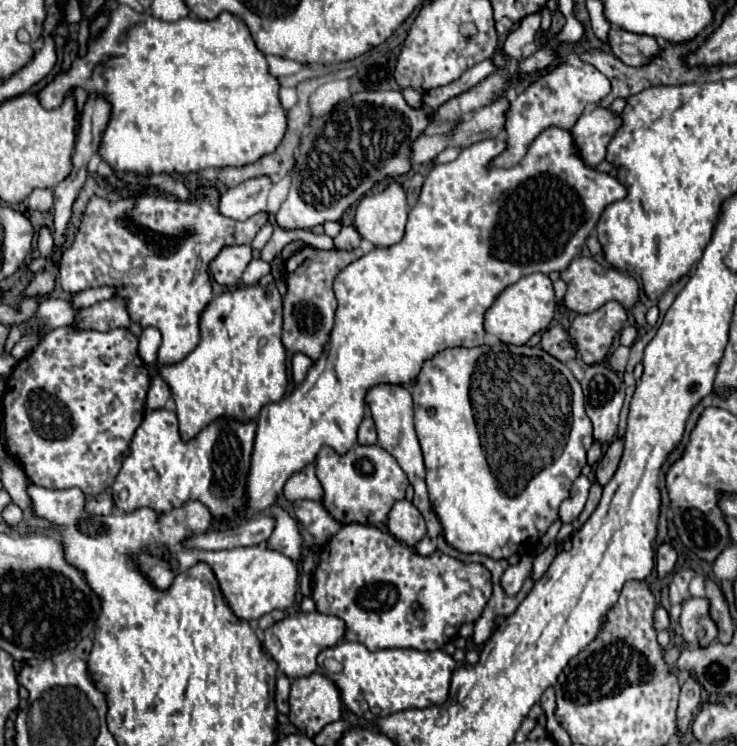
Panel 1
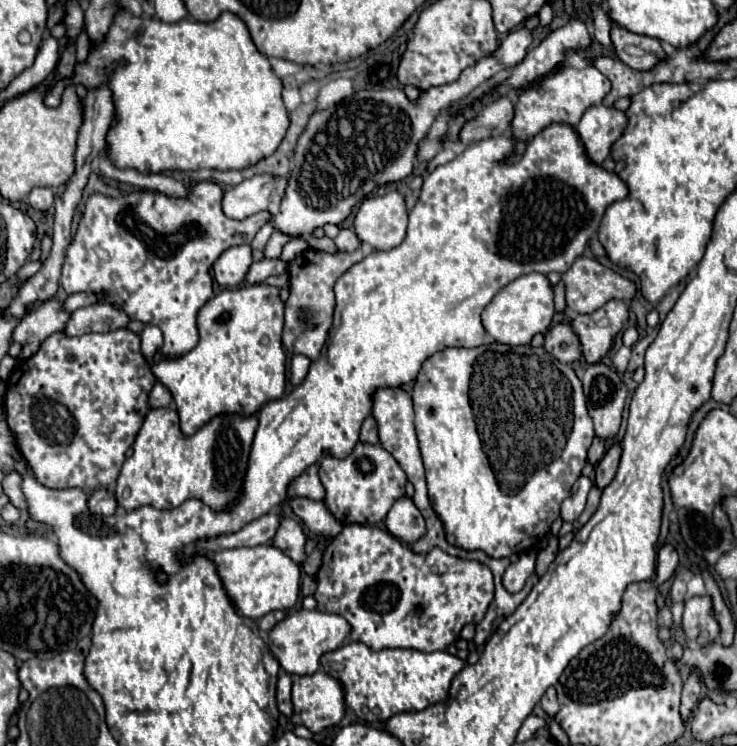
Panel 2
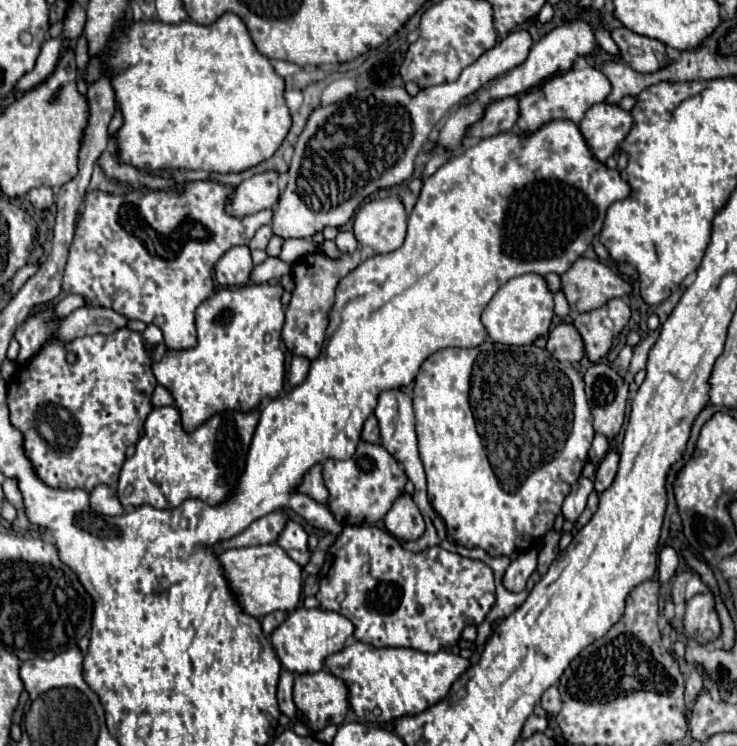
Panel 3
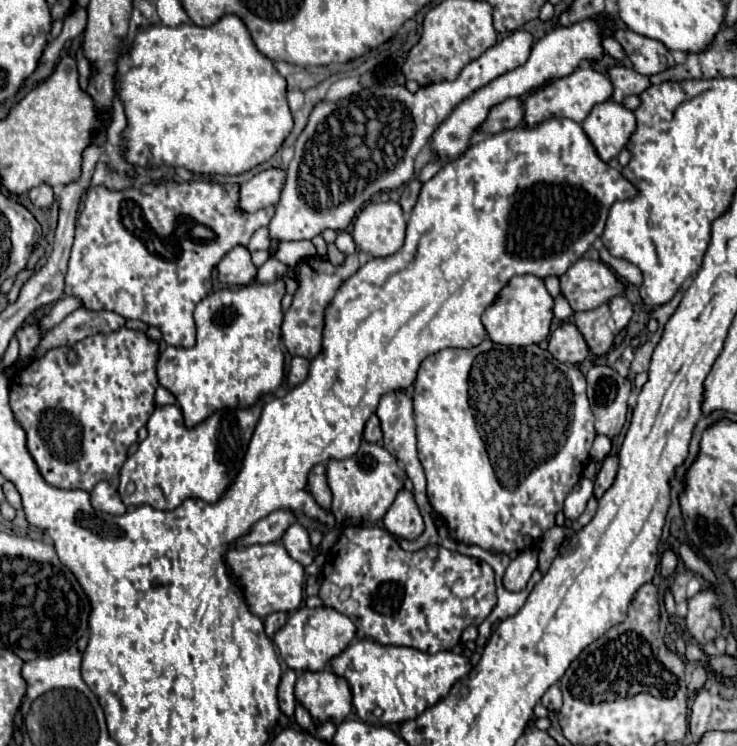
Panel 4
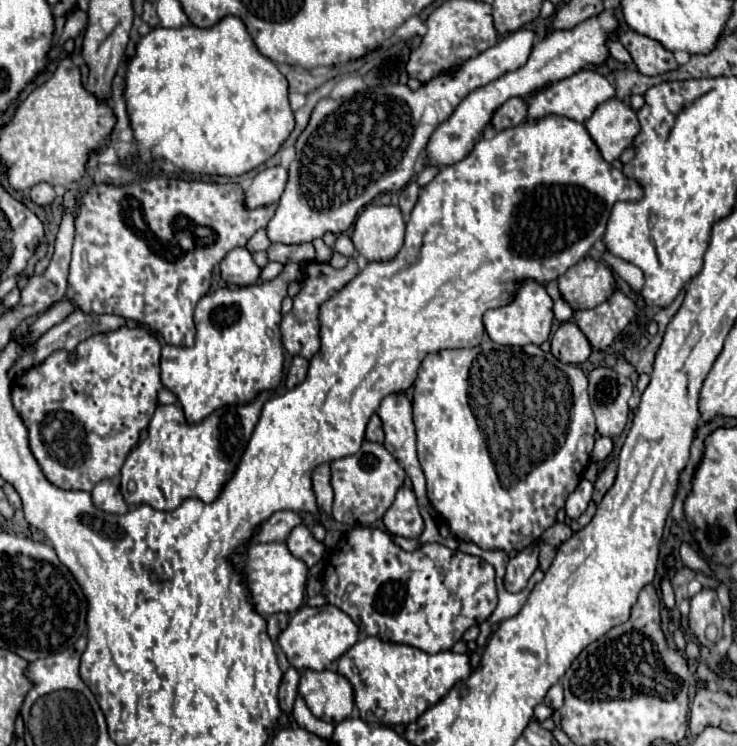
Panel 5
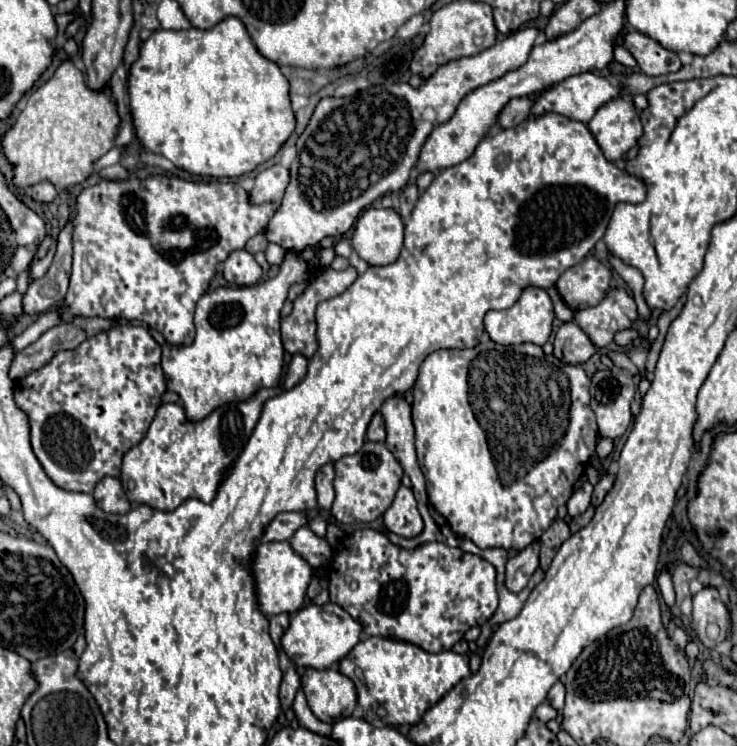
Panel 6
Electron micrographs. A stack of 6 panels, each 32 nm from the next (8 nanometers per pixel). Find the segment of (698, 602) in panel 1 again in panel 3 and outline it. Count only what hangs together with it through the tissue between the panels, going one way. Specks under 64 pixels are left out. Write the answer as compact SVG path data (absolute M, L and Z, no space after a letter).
M712 592L696 594L686 602L686 616L684 616L684 628L690 638L704 644L702 634L710 628L714 636L720 634L720 620L716 612L716 598Z

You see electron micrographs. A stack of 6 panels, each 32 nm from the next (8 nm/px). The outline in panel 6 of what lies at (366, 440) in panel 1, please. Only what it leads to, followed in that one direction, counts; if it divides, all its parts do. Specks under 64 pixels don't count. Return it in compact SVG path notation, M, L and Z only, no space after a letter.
M374 414L370 426L368 426L368 440L372 442L384 442L386 440L386 428L384 428L384 418L382 414Z

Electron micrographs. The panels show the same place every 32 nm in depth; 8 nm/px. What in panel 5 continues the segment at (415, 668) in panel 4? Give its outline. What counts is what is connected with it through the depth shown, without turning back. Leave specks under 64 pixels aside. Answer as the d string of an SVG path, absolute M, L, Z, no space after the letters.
M368 636L356 642L336 662L336 670L352 682L354 700L362 712L362 720L374 716L374 722L378 724L396 726L416 722L422 716L422 712L434 706L440 698L444 698L458 680L468 678L470 660L466 654L456 654L450 650L426 654L408 644L392 644Z

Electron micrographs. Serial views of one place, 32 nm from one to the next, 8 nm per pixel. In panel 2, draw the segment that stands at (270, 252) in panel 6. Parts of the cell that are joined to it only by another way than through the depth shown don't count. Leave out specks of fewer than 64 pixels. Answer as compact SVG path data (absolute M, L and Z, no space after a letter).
M292 238L286 242L286 246L282 248L282 254L280 254L280 260L284 262L292 262L296 256L300 256L300 252L306 252L310 248L310 244L302 238Z

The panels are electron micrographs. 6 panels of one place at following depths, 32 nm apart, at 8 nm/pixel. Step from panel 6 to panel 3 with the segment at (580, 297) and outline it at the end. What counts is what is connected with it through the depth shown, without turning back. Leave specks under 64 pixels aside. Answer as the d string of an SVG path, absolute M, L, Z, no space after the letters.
M578 258L568 272L562 276L562 292L566 294L566 300L574 312L590 312L600 306L604 306L610 298L624 298L630 292L630 282L622 280L620 274L616 274L612 268L602 264L600 260L590 258Z

